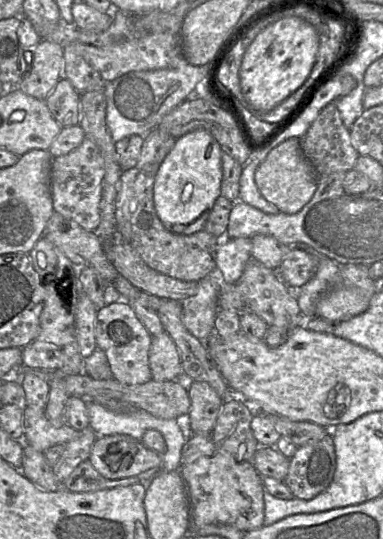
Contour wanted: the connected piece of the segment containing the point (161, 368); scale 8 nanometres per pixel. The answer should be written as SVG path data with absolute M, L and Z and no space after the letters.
M165 331L152 337L149 350L149 367L152 379L155 381L182 380L179 351Z

